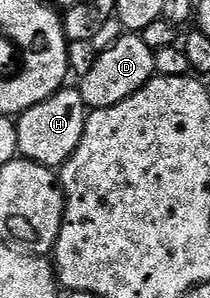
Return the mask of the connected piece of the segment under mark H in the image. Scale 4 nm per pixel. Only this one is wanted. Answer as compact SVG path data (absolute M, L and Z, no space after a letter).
M65 86L46 98L46 102L30 106L30 110L23 112L16 120L19 155L47 168L59 169L74 154L74 150L78 150L78 142L82 142L82 130L88 121L89 111L82 102L79 87L76 86Z

